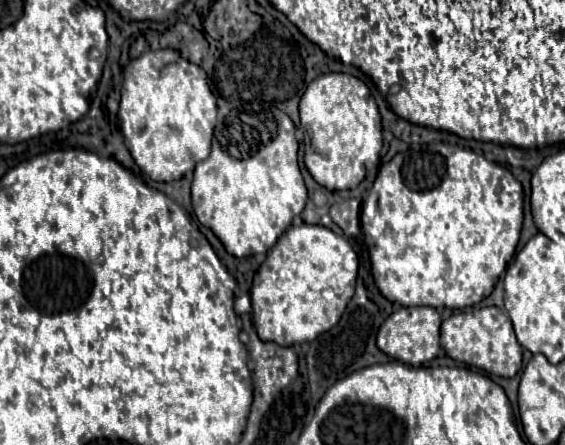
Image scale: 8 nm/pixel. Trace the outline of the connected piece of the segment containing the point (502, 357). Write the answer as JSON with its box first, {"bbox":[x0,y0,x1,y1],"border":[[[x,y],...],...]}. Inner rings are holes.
{"bbox":[441,306,521,378],"border":[[[497,306],[487,308],[473,308],[455,312],[441,324],[441,346],[445,348],[447,356],[451,356],[457,362],[465,362],[467,366],[475,366],[479,370],[485,370],[495,376],[511,378],[521,368],[521,346],[515,338],[511,318],[507,312],[499,310]]]}

